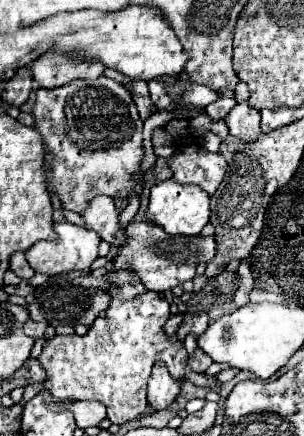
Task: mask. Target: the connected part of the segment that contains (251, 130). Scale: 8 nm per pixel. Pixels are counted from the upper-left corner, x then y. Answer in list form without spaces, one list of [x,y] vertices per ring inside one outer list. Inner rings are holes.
[[[247,102],[235,106],[225,116],[225,124],[229,128],[229,134],[235,136],[241,142],[253,142],[261,134],[261,128],[259,128],[259,112],[253,110]]]

